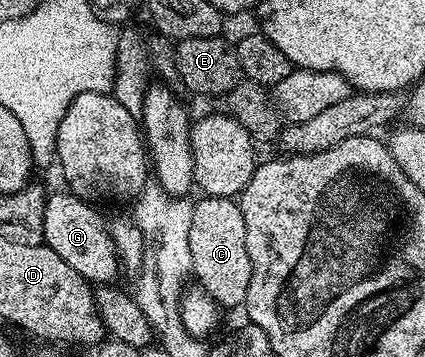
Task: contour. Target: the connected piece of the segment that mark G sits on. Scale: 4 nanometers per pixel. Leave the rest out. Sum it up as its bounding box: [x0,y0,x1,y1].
[44,191,122,284]

